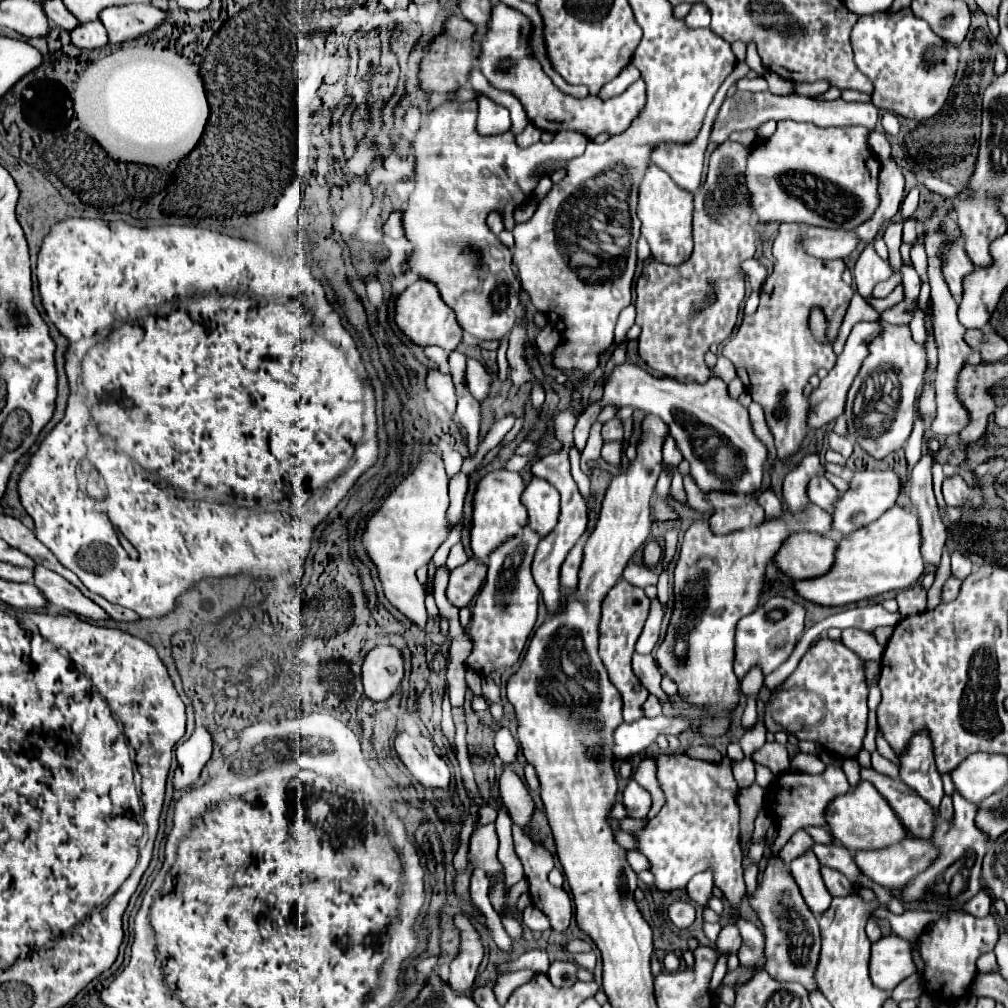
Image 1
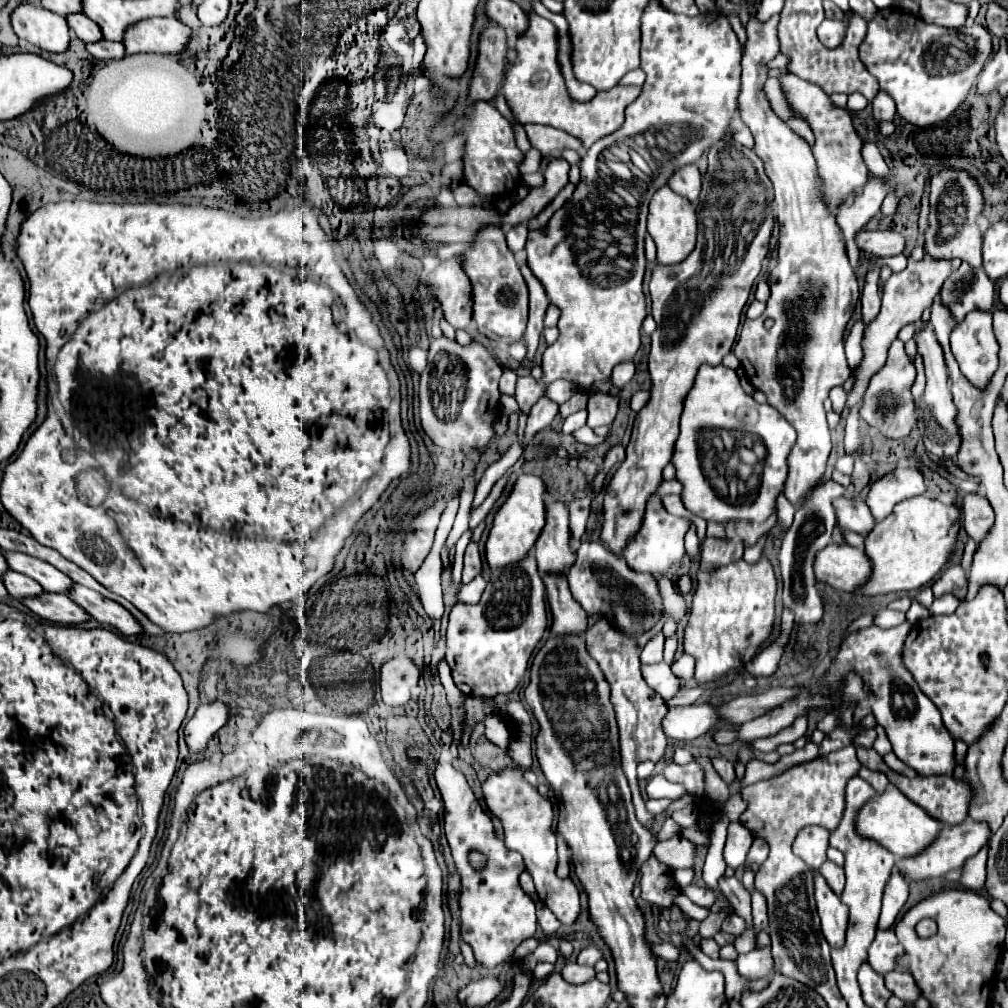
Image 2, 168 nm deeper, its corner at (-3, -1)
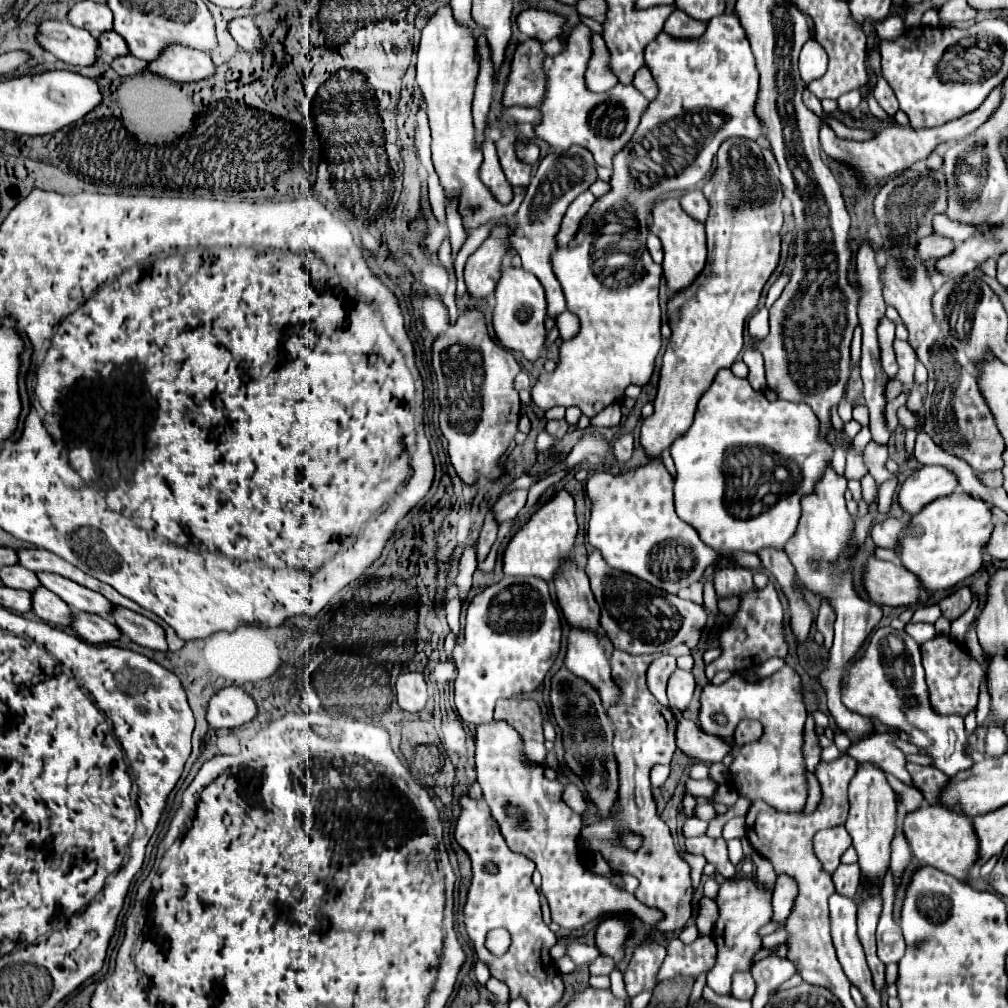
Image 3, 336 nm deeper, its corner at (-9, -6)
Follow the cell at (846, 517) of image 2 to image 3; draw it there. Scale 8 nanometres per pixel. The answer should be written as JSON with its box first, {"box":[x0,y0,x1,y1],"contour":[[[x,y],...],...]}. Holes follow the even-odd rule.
{"box":[872,518,902,548],"contour":[[[886,518],[886,522],[876,522],[872,526],[872,540],[880,548],[896,548],[896,542],[902,534],[902,524],[896,518]]]}

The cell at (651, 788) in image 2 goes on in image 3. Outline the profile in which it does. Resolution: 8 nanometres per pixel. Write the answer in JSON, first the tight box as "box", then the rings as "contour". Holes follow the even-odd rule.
{"box":[684,778,718,798],"contour":[[[688,778],[686,780],[686,784],[684,784],[684,788],[686,788],[686,792],[688,794],[692,794],[694,798],[700,798],[700,796],[704,796],[704,798],[708,798],[708,796],[712,796],[714,794],[714,790],[718,788],[712,780],[692,780],[692,778]]]}

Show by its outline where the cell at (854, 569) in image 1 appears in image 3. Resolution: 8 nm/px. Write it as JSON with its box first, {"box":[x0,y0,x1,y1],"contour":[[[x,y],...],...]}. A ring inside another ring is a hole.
{"box":[898,494,994,592],"contour":[[[948,494],[936,498],[910,518],[904,536],[898,540],[898,558],[908,572],[920,578],[920,586],[928,592],[954,588],[982,566],[982,546],[992,534],[994,522],[990,506],[968,494]]]}

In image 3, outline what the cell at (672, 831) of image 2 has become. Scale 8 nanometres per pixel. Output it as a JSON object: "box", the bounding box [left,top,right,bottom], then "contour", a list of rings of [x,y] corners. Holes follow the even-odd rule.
{"box":[682,818,708,838],"contour":[[[698,818],[688,819],[682,828],[682,833],[686,838],[702,836],[706,833],[708,822]]]}

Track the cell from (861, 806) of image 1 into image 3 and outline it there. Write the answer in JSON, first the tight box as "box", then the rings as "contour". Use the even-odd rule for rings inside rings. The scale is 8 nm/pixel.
{"box":[904,804,978,880],"contour":[[[922,804],[918,810],[908,812],[904,816],[904,836],[910,844],[912,856],[918,862],[924,862],[932,868],[938,868],[946,874],[952,874],[960,880],[966,878],[966,870],[974,866],[978,858],[978,838],[972,830],[970,818],[966,818],[960,810],[948,810],[944,806]]]}

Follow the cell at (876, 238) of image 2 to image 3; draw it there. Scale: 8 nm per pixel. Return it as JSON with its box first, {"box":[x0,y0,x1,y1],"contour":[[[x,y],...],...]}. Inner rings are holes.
{"box":[916,236,954,260],"contour":[[[924,236],[920,238],[920,242],[916,242],[916,254],[922,260],[938,260],[946,254],[950,254],[954,250],[954,242],[942,236]]]}

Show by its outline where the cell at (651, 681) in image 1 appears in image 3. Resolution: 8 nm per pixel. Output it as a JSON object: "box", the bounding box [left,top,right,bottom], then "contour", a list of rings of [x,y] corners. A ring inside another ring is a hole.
{"box":[666,670,694,710],"contour":[[[676,670],[670,678],[668,678],[668,686],[666,686],[666,694],[668,694],[668,702],[672,708],[684,710],[694,694],[694,678],[688,670]]]}

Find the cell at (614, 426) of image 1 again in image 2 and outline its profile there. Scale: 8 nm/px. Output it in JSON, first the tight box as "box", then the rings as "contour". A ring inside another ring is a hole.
{"box":[572,425,604,447],"contour":[[[586,425],[586,427],[582,427],[582,429],[578,429],[578,431],[574,431],[574,433],[572,433],[572,437],[574,437],[578,443],[592,445],[592,447],[604,441],[602,437],[596,437],[596,435],[594,435],[594,431],[592,431],[588,425]]]}

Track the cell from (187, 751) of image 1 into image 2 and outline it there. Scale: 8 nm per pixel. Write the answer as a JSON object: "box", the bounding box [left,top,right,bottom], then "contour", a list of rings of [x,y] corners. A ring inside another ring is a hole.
{"box":[184,701,228,753],"contour":[[[222,701],[200,703],[194,717],[186,723],[184,735],[192,753],[206,749],[208,739],[228,721],[228,705]]]}

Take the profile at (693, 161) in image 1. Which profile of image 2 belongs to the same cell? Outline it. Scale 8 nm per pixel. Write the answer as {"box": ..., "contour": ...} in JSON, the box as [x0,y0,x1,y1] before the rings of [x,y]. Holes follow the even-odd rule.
{"box":[668,165,702,203],"contour":[[[686,165],[686,167],[678,169],[678,173],[674,173],[674,177],[670,177],[668,187],[674,193],[686,197],[690,203],[696,203],[698,195],[700,195],[700,183],[702,183],[702,177],[700,177],[698,167]]]}

